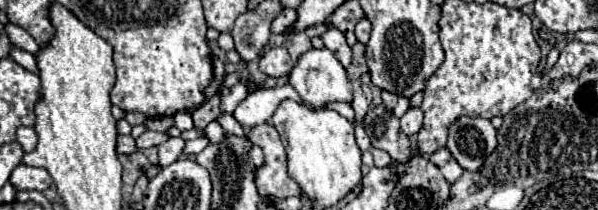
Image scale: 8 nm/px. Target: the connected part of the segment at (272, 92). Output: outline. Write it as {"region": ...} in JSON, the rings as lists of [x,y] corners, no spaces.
{"region":[[[290,84],[284,86],[276,86],[276,88],[262,88],[252,92],[248,98],[244,98],[236,110],[234,110],[234,118],[244,126],[244,128],[254,128],[258,124],[270,122],[272,114],[276,112],[278,104],[282,100],[296,100],[299,104],[303,104],[300,96],[296,94],[296,90]]]}

